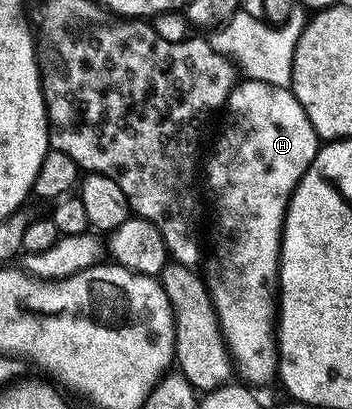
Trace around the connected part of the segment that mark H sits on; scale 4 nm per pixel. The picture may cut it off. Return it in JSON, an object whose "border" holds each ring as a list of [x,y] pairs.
{"border":[[[250,80],[240,81],[229,94],[227,111],[229,119],[217,138],[217,147],[209,158],[209,186],[213,189],[213,202],[217,205],[217,275],[211,278],[211,293],[213,295],[213,306],[217,309],[217,318],[221,321],[221,331],[225,336],[225,342],[229,345],[229,351],[236,359],[235,366],[242,374],[246,383],[254,387],[261,386],[278,377],[279,359],[277,357],[277,335],[275,323],[279,309],[279,287],[277,285],[277,272],[281,268],[281,230],[285,226],[285,212],[289,209],[289,198],[295,192],[299,180],[311,168],[311,160],[315,160],[319,149],[319,139],[311,120],[307,120],[307,112],[303,112],[303,104],[293,95],[292,89],[276,87],[275,84],[256,82]]]}

